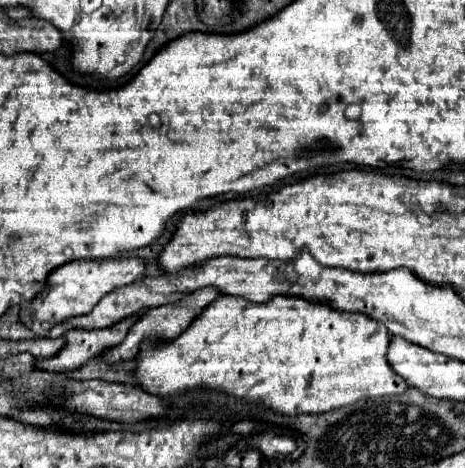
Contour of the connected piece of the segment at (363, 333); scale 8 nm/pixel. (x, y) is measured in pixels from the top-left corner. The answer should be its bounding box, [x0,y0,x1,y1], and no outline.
[133,295,409,415]

